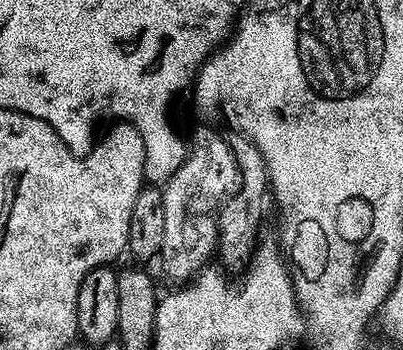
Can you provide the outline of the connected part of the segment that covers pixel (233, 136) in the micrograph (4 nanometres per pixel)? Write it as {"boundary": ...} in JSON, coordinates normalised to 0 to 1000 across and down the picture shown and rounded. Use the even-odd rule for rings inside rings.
{"boundary":[[[571,377],[561,400],[573,437],[578,437],[583,466],[588,466],[598,523],[593,546],[566,560],[553,574],[558,580],[546,609],[538,609],[538,729],[546,729],[551,746],[546,754],[561,771],[588,769],[586,774],[593,774],[620,749],[623,726],[648,666],[643,663],[643,637],[653,609],[653,574],[658,563],[663,566],[667,514],[648,431],[628,414],[623,397],[605,391],[593,377]]]}

